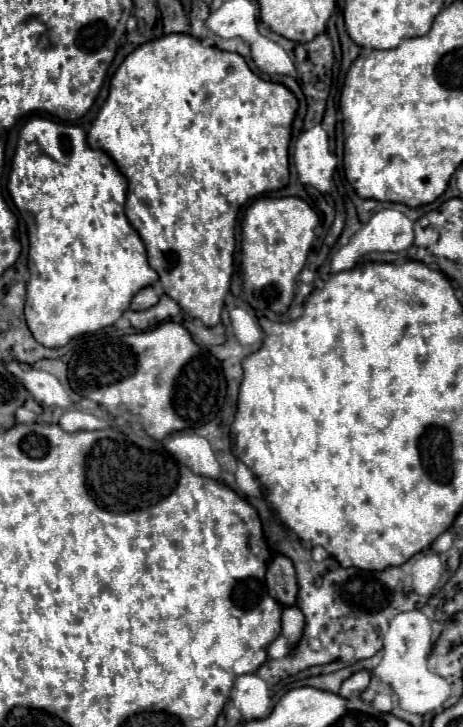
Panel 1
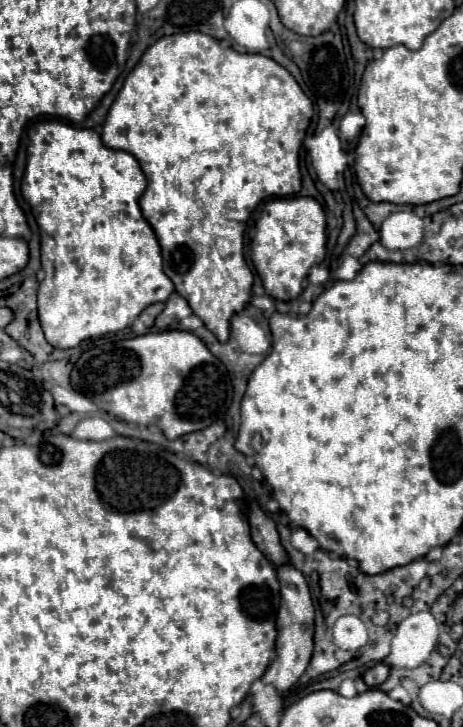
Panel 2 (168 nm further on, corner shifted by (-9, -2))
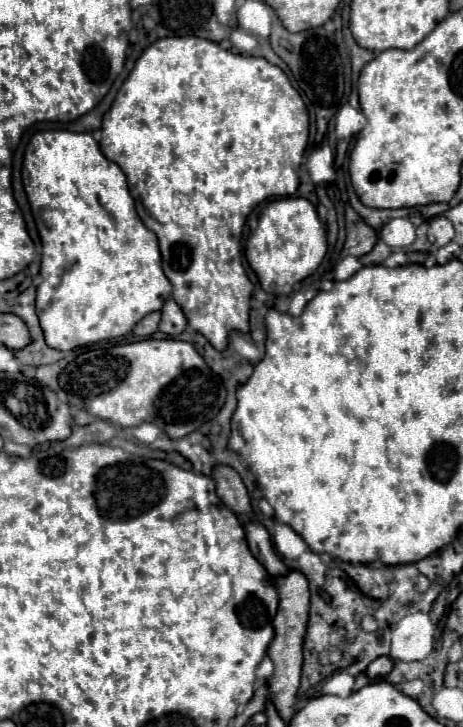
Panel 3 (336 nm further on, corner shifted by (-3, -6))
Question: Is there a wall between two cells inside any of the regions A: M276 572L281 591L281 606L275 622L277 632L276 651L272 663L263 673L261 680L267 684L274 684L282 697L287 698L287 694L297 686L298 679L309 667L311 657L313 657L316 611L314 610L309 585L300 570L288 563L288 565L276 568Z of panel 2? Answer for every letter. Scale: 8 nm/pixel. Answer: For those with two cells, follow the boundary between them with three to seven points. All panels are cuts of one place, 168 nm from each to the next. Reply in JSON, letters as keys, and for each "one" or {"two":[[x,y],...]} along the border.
{"A":"one"}

